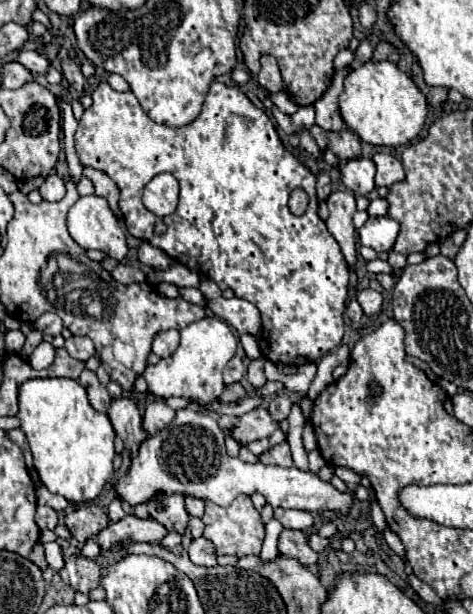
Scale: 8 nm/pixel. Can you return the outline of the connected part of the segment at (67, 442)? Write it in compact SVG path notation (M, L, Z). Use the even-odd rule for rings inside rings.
M29 379L19 387L19 413L21 419L21 431L27 435L31 453L33 453L33 465L39 473L41 483L61 497L65 497L71 503L83 503L93 501L103 485L113 477L113 425L107 415L95 411L89 401L85 389L73 381L73 379Z

